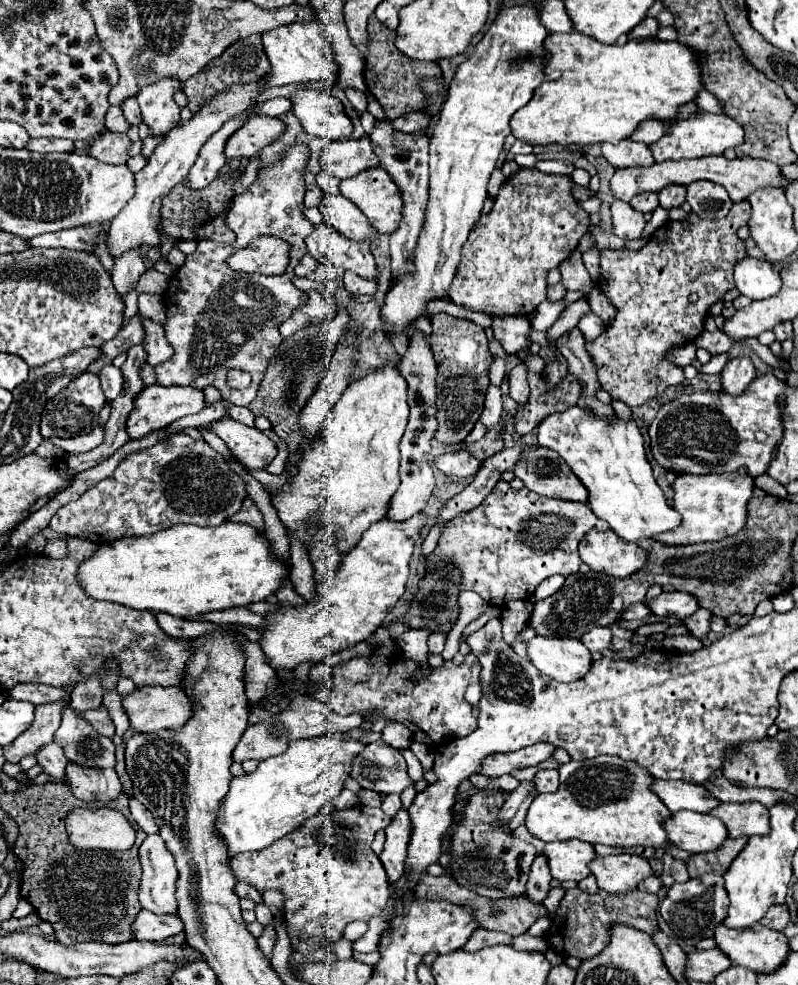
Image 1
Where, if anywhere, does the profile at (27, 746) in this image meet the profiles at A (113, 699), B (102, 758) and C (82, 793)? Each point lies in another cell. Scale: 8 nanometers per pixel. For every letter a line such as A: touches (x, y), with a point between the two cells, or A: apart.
A: apart
B: touches (60, 722)
C: apart

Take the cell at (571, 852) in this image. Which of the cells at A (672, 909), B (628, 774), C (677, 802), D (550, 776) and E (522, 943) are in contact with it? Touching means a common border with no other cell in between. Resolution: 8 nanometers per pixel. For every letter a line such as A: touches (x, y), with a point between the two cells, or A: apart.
A: apart
B: touches (571, 839)
C: apart
D: apart
E: apart

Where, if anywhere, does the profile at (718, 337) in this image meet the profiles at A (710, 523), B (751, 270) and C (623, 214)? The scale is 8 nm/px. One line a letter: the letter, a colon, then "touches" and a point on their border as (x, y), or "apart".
A: apart
B: apart
C: apart

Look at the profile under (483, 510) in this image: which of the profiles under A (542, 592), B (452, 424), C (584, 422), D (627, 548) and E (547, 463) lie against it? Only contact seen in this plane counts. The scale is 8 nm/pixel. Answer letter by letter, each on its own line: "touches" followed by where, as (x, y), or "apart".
A: touches (544, 579)
B: apart
C: touches (598, 517)
D: touches (584, 536)
E: touches (553, 497)

